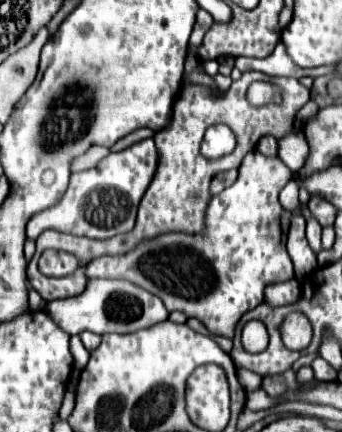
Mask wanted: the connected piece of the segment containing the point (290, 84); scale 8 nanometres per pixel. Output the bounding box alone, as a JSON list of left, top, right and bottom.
[28,72,308,301]

